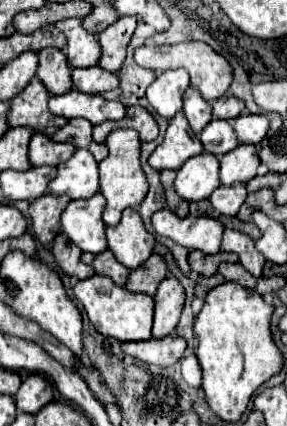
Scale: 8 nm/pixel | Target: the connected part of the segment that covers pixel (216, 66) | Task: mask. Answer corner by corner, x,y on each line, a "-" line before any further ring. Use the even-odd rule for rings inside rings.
187,41
187,43
177,43
177,45
153,45
153,47
139,47
135,49
135,61
141,65
141,67
147,67
147,69
153,69
157,75
167,71
167,69
179,69
183,67
189,77
191,77
191,85
195,89
201,91
201,95
213,103
215,99
219,99
221,95
227,93
231,81
233,81
233,67
229,65
229,61
225,57
221,57
217,51
213,51
207,43
203,41

